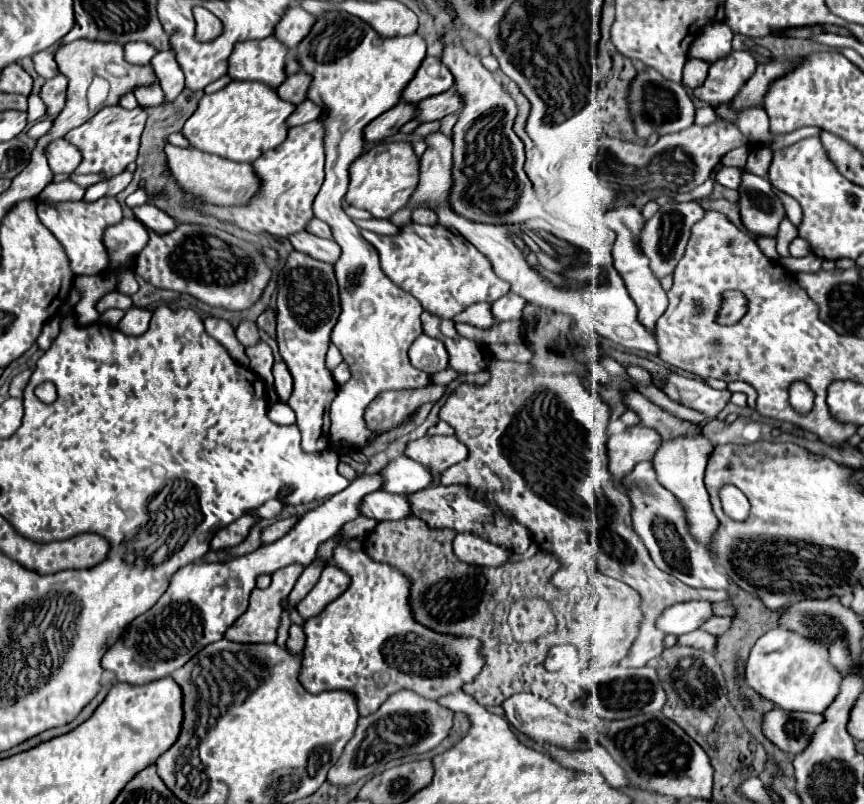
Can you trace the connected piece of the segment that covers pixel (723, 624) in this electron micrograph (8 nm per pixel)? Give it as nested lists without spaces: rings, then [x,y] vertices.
[[[712,616],[712,618],[702,626],[702,630],[710,632],[710,634],[714,634],[714,636],[720,636],[720,634],[724,634],[724,632],[730,628],[730,624],[732,624],[732,618]]]

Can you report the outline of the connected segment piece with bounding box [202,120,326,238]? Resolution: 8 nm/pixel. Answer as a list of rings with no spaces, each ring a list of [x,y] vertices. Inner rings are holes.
[[[322,120],[290,128],[288,138],[278,148],[264,152],[252,164],[254,170],[258,172],[262,188],[250,200],[248,206],[224,208],[224,206],[206,204],[202,210],[222,220],[234,222],[236,226],[248,232],[268,232],[278,238],[286,238],[290,234],[306,230],[306,224],[314,216],[312,202],[324,182],[324,144],[322,144],[324,134],[326,130],[324,130]]]

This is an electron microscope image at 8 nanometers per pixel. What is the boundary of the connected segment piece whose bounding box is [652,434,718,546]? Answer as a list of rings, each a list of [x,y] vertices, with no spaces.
[[[700,434],[694,437],[679,437],[672,441],[663,441],[656,456],[652,458],[652,464],[654,464],[660,484],[664,488],[668,488],[682,502],[690,530],[696,536],[696,540],[704,546],[710,544],[712,534],[718,528],[718,518],[712,512],[710,496],[704,486],[704,470],[706,470],[706,462],[708,462],[712,450],[711,442],[703,434]]]

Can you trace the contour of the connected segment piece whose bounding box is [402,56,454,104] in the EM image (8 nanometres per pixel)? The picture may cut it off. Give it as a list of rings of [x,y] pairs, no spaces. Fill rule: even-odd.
[[[426,56],[422,60],[422,66],[418,68],[416,76],[410,80],[410,84],[404,88],[404,100],[410,104],[418,104],[424,98],[442,94],[454,86],[454,76],[448,70],[448,66],[434,56]]]

